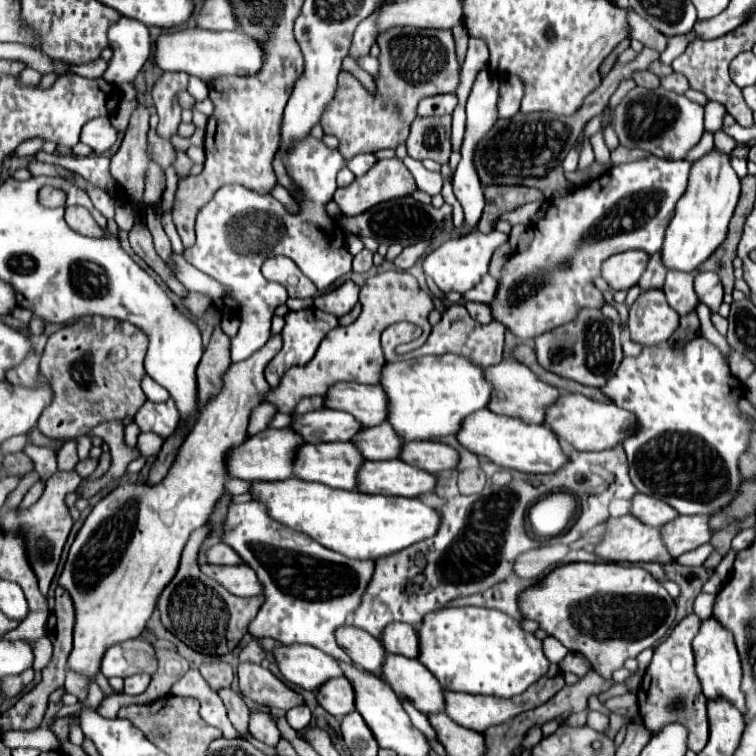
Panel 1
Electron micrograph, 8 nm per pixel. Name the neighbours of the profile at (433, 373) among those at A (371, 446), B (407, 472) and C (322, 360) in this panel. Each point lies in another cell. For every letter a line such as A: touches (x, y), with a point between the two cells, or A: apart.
A: touches (394, 431)
B: apart
C: touches (380, 372)

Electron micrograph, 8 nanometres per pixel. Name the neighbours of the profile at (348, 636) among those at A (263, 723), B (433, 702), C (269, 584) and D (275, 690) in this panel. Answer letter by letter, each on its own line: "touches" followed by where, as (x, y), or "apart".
A: apart
B: touches (381, 663)
C: touches (339, 645)
D: apart

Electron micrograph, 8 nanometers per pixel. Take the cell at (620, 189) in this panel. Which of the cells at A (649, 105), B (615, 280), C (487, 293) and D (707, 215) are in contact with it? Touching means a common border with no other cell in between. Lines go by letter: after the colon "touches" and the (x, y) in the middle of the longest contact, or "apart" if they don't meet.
A: touches (666, 158)
B: touches (621, 252)
C: touches (495, 293)
D: touches (675, 205)

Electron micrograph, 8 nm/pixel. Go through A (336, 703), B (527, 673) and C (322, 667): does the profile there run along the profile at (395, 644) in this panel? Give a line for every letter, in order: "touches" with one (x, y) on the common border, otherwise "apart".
A: apart
B: touches (417, 643)
C: apart

